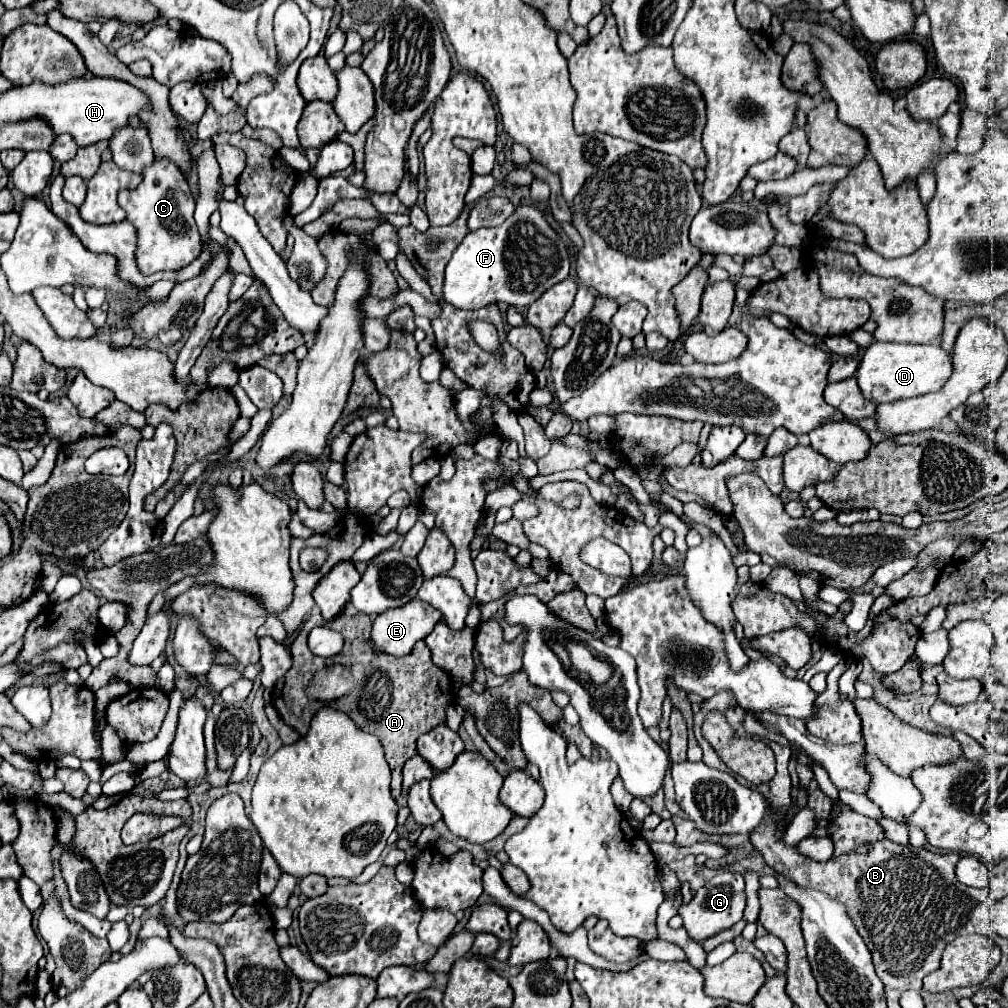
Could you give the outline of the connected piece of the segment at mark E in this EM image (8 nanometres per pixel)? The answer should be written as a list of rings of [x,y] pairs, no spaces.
[[[413,599],[403,607],[379,613],[373,621],[371,639],[375,641],[377,649],[403,657],[411,653],[413,645],[419,639],[425,639],[433,631],[433,625],[441,619],[441,611],[433,609],[421,599]]]

